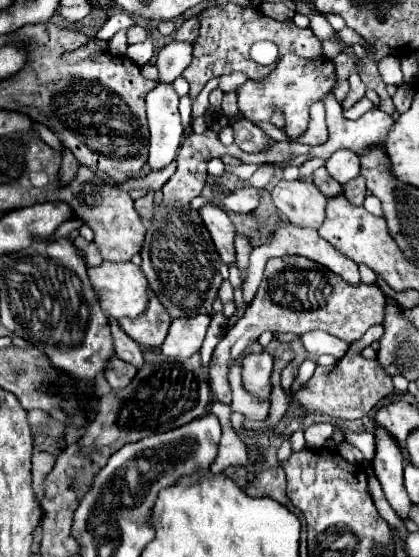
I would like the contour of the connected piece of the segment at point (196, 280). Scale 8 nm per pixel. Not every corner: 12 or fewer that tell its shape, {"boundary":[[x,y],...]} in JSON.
{"boundary":[[212,131],[178,149],[142,245],[142,271],[172,319],[212,313],[220,255],[198,211],[206,159],[285,168],[312,146],[258,153]]}

